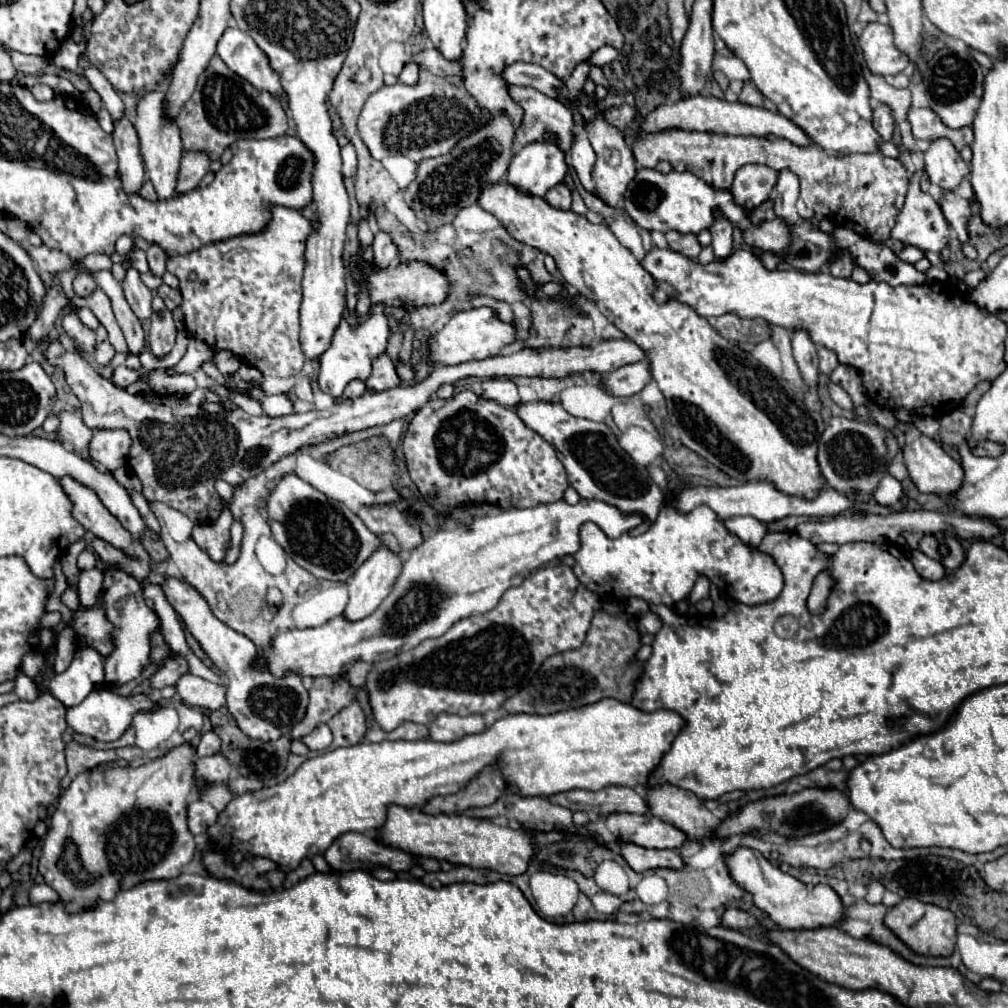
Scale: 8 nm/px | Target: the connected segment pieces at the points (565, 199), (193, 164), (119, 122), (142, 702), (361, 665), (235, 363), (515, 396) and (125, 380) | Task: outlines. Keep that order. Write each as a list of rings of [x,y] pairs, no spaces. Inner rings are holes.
[[[557,184],[553,186],[547,194],[545,194],[547,204],[559,208],[559,210],[569,210],[571,208],[571,192],[565,184]]]
[[[183,150],[177,192],[185,194],[185,192],[197,188],[201,178],[209,172],[209,164],[211,164],[211,158],[207,158],[207,154],[203,154],[203,150],[199,150],[199,152]]]
[[[125,114],[117,118],[113,124],[115,124],[115,130],[111,136],[119,156],[119,172],[121,172],[123,188],[125,192],[139,192],[145,178],[145,166],[141,160],[137,130]]]
[[[101,684],[79,706],[67,708],[65,718],[67,718],[67,724],[71,730],[91,736],[91,738],[97,738],[97,740],[103,740],[103,742],[113,742],[123,736],[123,732],[131,726],[133,716],[137,712],[151,712],[151,710],[155,710],[155,706],[157,706],[157,702],[151,700],[149,694],[121,696],[121,694],[115,694],[115,690],[111,686]]]
[[[355,662],[343,676],[347,678],[347,682],[355,688],[361,688],[365,684],[365,676],[369,672],[369,666],[365,662]]]
[[[221,350],[221,352],[215,354],[215,366],[219,368],[219,372],[221,372],[223,376],[233,376],[233,374],[237,372],[239,364],[241,364],[241,360],[235,358],[231,352]]]
[[[489,378],[489,380],[485,380],[481,396],[487,398],[487,400],[495,400],[495,402],[509,406],[509,408],[515,408],[521,402],[517,386],[509,378],[503,378],[503,380],[501,378]]]
[[[117,366],[115,368],[115,376],[113,376],[115,386],[127,388],[127,386],[131,386],[137,380],[147,382],[149,380],[149,370],[129,370],[127,366]]]

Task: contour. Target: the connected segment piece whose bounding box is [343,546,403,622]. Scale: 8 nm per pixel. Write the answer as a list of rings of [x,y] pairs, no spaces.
[[[381,546],[371,554],[371,558],[353,574],[347,584],[349,602],[343,612],[343,618],[349,622],[357,622],[367,618],[377,610],[383,598],[391,592],[393,582],[401,574],[403,562],[395,552]]]

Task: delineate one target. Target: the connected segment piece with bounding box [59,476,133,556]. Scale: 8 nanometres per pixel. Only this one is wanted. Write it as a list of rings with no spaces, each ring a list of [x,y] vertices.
[[[63,476],[61,480],[63,492],[73,504],[73,518],[97,538],[121,548],[127,556],[133,556],[133,538],[131,534],[119,524],[119,520],[103,506],[99,496],[85,484],[77,482],[71,476]]]

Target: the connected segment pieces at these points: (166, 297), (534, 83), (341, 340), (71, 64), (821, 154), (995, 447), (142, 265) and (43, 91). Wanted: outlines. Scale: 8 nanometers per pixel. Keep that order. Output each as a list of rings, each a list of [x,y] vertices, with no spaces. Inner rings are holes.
[[[161,284],[161,286],[157,288],[157,294],[163,298],[163,302],[165,302],[165,306],[167,306],[169,310],[175,310],[175,308],[181,304],[181,294],[179,294],[179,290],[169,288],[167,284]]]
[[[517,62],[509,66],[503,76],[511,86],[531,86],[551,98],[559,98],[559,88],[563,86],[563,80],[559,80],[555,74],[535,64]]]
[[[375,304],[371,310],[371,316],[363,324],[359,324],[355,330],[349,326],[347,320],[341,320],[329,350],[323,352],[319,358],[319,374],[317,374],[319,388],[331,394],[333,398],[339,398],[351,380],[355,378],[367,380],[371,374],[371,360],[383,354],[387,348],[387,336],[389,336],[389,324],[387,324],[383,304]]]
[[[83,32],[83,42],[71,42],[71,40],[63,42],[61,48],[53,54],[53,64],[57,68],[63,68],[63,70],[73,72],[73,74],[83,78],[83,70],[79,70],[79,54],[85,48],[85,40],[87,38],[85,38],[85,32]]]
[[[629,104],[609,108],[605,112],[599,112],[599,116],[631,140],[635,160],[641,168],[655,168],[659,160],[667,160],[673,170],[689,170],[719,188],[729,188],[733,184],[735,172],[751,162],[765,164],[775,170],[789,168],[801,180],[801,200],[807,204],[807,208],[811,208],[819,216],[829,218],[837,226],[855,230],[859,236],[873,242],[885,242],[889,238],[907,196],[909,174],[905,166],[895,158],[883,156],[881,152],[837,156],[827,154],[815,144],[797,146],[785,138],[773,140],[763,136],[729,136],[681,128],[645,132],[641,128],[641,120],[637,120],[635,106]]]
[[[985,440],[985,442],[977,442],[971,450],[973,450],[975,456],[999,456],[1005,448],[1001,444],[997,444],[997,442]]]
[[[129,250],[127,254],[117,254],[113,252],[111,254],[111,260],[113,262],[129,262],[133,268],[137,268],[139,272],[149,272],[149,266],[147,266],[147,258],[145,258],[145,252],[143,250]]]
[[[35,84],[33,88],[31,88],[31,94],[35,96],[35,100],[41,100],[41,102],[45,102],[45,100],[51,100],[55,94],[53,94],[53,90],[47,86],[47,84]]]

